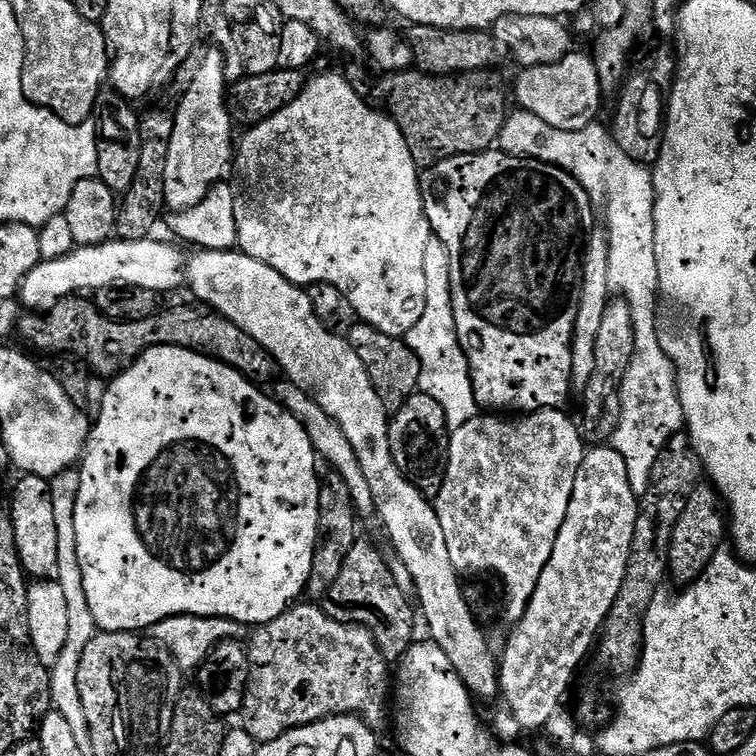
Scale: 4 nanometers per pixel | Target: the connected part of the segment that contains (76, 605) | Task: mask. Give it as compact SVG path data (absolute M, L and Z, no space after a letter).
M76 470L63 472L61 476L55 476L50 481L52 497L54 498L54 526L58 526L58 574L54 577L56 583L62 586L62 594L66 598L66 616L68 618L68 630L66 632L66 646L62 646L62 654L58 654L58 662L51 665L52 674L52 707L66 723L70 725L70 731L74 734L78 746L82 746L85 754L91 753L90 730L86 722L86 710L82 710L82 694L78 694L78 662L82 662L82 653L86 646L96 637L97 627L94 622L94 614L90 614L90 602L86 602L86 586L82 584L82 566L78 566L78 534L74 534L74 510L78 506L78 490L80 489L80 473Z

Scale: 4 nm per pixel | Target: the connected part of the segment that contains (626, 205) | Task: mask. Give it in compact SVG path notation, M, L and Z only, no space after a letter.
M516 110L505 120L500 139L499 151L508 156L524 156L528 160L541 160L547 164L558 166L566 170L586 190L586 194L597 205L604 204L604 224L608 234L608 287L617 297L630 306L630 314L634 318L634 334L636 335L636 356L628 371L626 387L620 392L620 421L618 430L612 435L611 443L622 454L628 467L628 473L633 478L647 478L651 476L654 466L660 457L660 451L670 442L672 436L681 435L685 427L684 411L680 395L676 389L676 370L672 360L662 350L656 333L658 319L658 262L654 254L654 182L650 179L650 172L645 165L628 160L612 139L609 129L597 122L586 126L577 132L570 130L554 130L554 126L546 126L542 118L523 110Z

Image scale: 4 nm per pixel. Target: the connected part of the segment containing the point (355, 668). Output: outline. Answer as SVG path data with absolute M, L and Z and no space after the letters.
M307 602L297 603L295 606L282 613L278 618L274 618L268 624L261 624L251 633L250 639L247 641L248 661L250 662L250 678L248 679L248 687L244 689L242 703L244 703L244 720L242 726L250 734L250 738L254 738L257 745L269 744L278 738L282 738L282 734L286 734L295 728L301 728L307 724L313 724L319 720L324 720L328 716L347 716L349 714L358 716L366 721L368 727L373 730L380 730L384 723L390 720L390 664L385 660L384 655L378 650L376 640L364 629L357 624L343 624L334 619L327 611L323 612L320 606L315 603Z

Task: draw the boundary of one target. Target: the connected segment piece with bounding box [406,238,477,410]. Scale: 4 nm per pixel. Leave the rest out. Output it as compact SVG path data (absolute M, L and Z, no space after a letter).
M433 238L426 242L426 310L422 310L422 318L418 318L414 330L410 330L406 337L406 343L420 363L419 391L425 392L434 402L438 402L446 410L452 408L477 407L476 399L472 393L472 376L468 372L468 360L464 356L462 346L456 337L456 323L452 317L452 283L450 282L450 250L442 241Z

